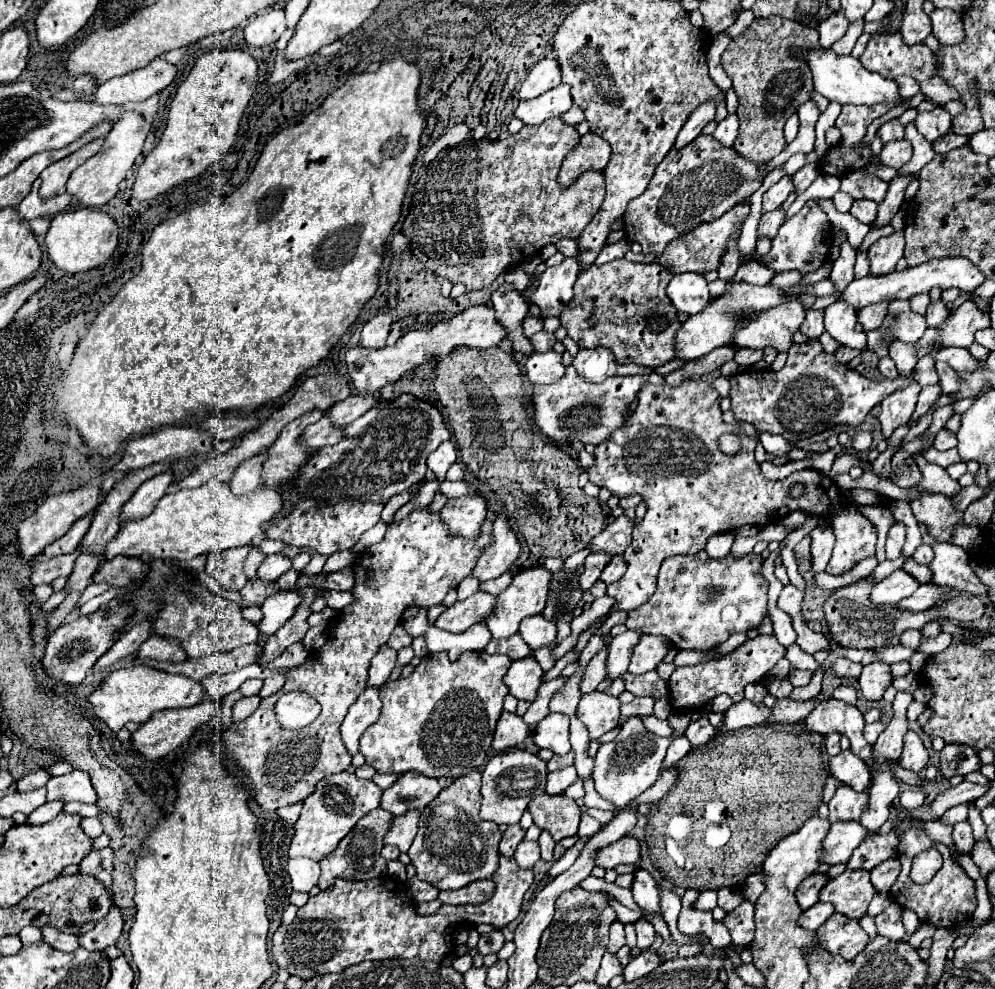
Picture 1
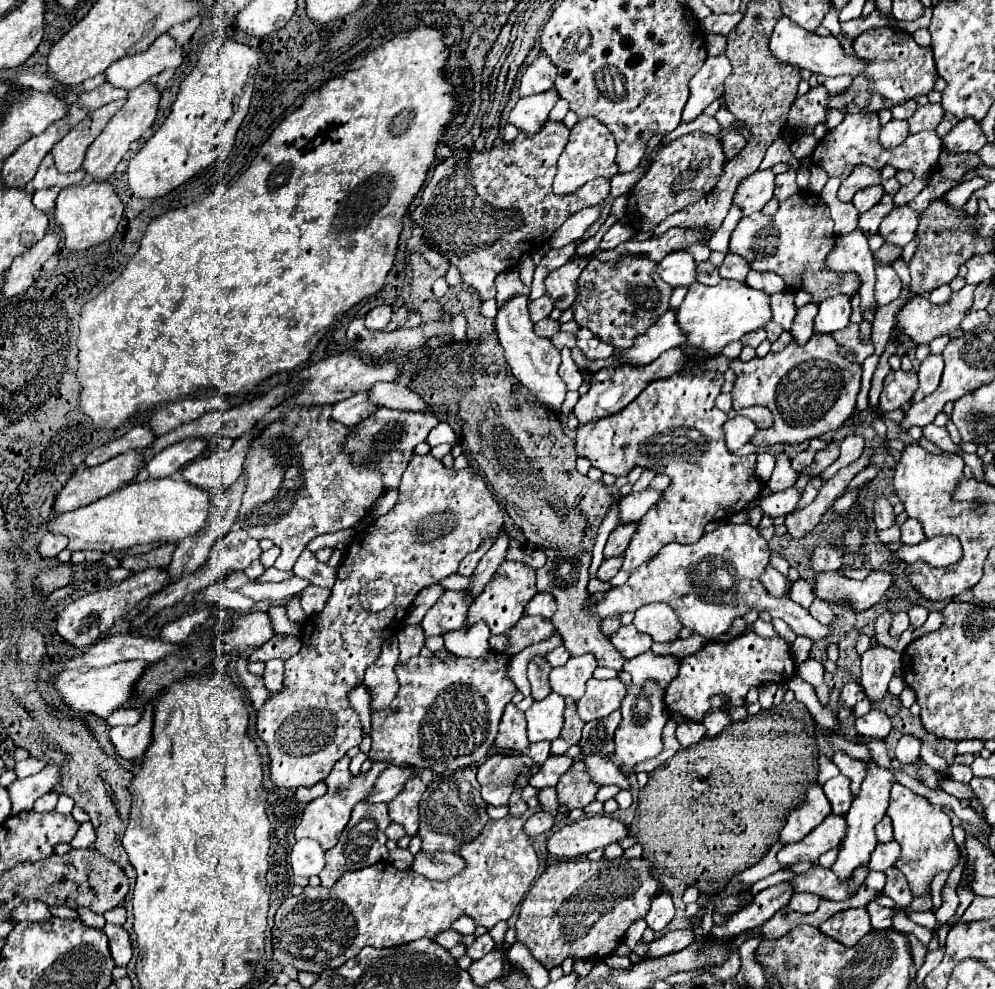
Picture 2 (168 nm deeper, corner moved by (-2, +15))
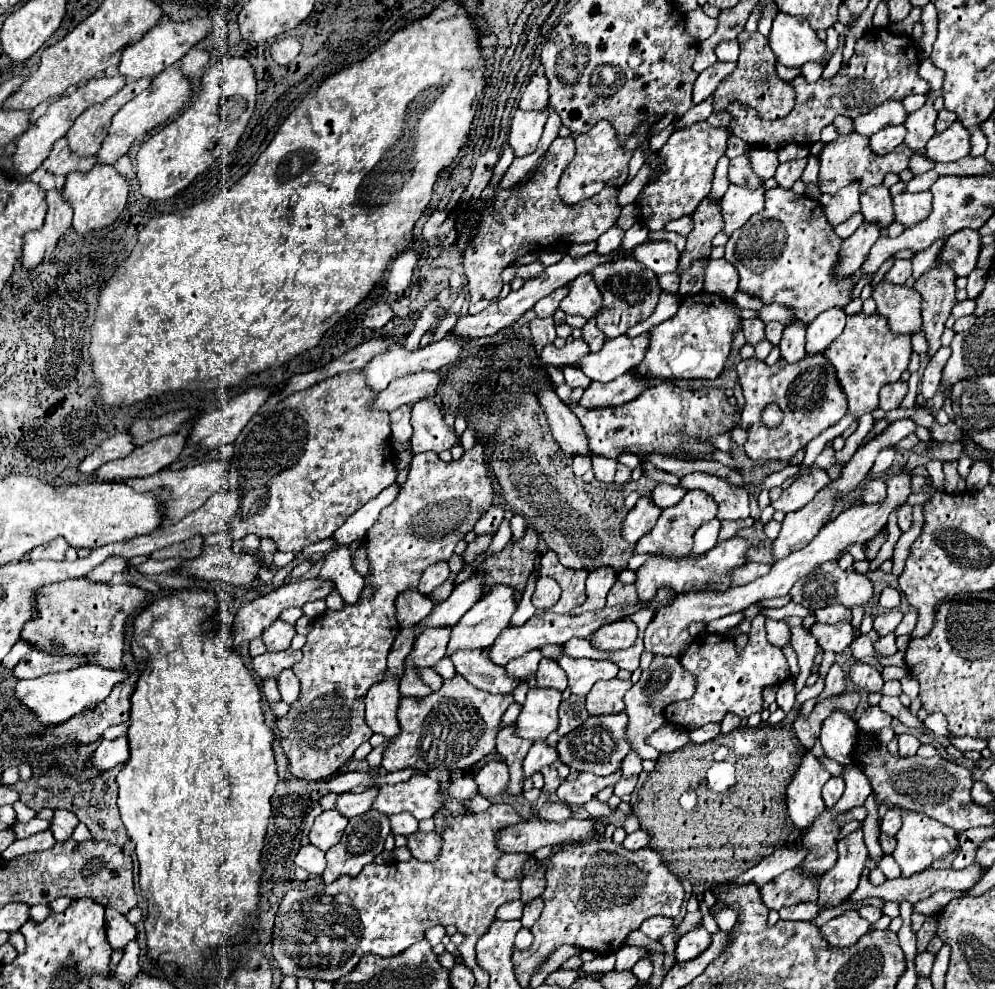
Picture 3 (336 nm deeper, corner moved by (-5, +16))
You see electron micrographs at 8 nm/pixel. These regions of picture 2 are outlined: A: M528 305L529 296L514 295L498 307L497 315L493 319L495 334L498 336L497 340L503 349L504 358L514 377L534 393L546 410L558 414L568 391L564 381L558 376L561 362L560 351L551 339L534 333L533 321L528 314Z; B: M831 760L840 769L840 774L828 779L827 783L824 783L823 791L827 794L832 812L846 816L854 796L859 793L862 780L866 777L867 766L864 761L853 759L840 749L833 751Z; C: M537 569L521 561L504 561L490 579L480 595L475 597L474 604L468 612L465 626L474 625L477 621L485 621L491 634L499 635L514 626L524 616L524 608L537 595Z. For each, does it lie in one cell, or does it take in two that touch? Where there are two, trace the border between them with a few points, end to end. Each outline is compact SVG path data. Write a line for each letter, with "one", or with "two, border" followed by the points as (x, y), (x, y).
A: one
B: two, border (840, 774), (844, 774), (850, 780), (850, 789), (853, 796)
C: one

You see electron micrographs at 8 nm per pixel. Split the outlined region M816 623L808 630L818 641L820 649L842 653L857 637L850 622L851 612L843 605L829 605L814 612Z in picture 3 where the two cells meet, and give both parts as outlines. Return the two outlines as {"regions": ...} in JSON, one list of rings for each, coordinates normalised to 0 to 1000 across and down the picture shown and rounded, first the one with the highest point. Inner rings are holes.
{"regions":[[[[843,611],[830,613],[830,615],[820,617],[818,620],[822,631],[837,632],[842,628],[854,627],[855,625],[854,617]]],[[[854,627],[842,628],[837,632],[817,630],[812,637],[822,648],[824,656],[846,660],[861,644]]]]}

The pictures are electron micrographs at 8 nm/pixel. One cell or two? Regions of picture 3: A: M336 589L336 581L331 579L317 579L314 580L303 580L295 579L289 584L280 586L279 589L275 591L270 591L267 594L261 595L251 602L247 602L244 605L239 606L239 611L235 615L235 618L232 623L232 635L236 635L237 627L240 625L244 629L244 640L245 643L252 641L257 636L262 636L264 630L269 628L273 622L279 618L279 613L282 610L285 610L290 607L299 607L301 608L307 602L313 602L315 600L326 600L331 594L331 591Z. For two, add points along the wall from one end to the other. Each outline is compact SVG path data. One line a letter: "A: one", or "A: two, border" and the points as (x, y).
A: one

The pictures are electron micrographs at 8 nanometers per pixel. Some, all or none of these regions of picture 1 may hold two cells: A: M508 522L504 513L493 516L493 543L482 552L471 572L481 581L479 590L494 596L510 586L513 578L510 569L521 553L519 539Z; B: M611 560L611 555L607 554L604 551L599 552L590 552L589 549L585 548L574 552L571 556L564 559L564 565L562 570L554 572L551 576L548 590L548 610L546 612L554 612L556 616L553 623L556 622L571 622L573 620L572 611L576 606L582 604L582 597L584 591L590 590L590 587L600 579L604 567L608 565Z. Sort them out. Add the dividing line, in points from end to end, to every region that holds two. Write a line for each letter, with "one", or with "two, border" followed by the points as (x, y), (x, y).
A: two, border (509, 571), (505, 571), (497, 577), (481, 581)
B: two, border (590, 552), (584, 560), (584, 568), (578, 580), (579, 587), (583, 591)

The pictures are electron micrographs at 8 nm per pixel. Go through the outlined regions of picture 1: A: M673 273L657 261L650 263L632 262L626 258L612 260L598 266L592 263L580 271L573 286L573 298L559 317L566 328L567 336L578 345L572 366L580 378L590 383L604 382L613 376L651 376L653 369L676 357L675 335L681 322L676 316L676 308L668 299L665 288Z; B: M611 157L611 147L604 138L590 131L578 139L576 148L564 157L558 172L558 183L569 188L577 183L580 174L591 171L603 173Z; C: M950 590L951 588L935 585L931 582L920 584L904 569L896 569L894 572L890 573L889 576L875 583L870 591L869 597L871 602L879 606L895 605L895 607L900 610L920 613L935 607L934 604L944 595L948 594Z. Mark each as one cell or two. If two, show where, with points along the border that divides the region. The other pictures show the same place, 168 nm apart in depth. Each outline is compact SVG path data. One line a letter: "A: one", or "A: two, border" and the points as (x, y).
A: two, border (579, 348), (607, 347), (618, 363), (632, 362), (642, 366), (649, 366), (652, 369)
B: one
C: two, border (920, 584), (914, 591), (903, 597), (895, 605)

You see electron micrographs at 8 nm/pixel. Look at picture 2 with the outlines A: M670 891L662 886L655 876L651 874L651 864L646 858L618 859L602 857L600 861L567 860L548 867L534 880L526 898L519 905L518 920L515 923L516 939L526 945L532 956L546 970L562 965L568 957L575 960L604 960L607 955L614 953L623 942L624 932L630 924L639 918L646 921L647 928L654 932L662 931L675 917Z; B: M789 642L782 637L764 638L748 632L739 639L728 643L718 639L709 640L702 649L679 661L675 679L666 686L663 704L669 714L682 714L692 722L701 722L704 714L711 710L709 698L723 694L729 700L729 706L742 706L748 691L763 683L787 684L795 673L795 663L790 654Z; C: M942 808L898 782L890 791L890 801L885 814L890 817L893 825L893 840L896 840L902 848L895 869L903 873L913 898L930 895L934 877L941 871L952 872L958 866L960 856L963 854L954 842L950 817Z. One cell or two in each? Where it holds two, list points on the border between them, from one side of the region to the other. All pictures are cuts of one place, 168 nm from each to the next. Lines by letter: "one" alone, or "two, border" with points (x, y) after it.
A: two, border (661, 885), (653, 894), (643, 918)
B: one
C: one

